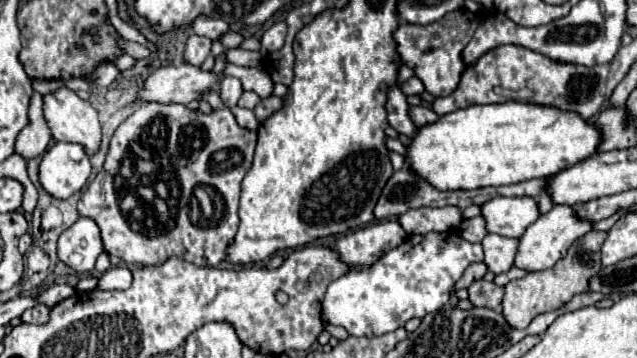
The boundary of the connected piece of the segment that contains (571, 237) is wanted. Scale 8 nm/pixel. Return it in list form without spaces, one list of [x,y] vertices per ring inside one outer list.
[[[555,204],[551,212],[541,214],[537,222],[533,222],[525,234],[519,240],[519,250],[515,256],[515,266],[525,270],[545,270],[551,268],[557,260],[561,260],[567,254],[567,248],[581,236],[593,230],[593,222],[587,218],[581,218],[577,214],[577,206],[567,204]]]

